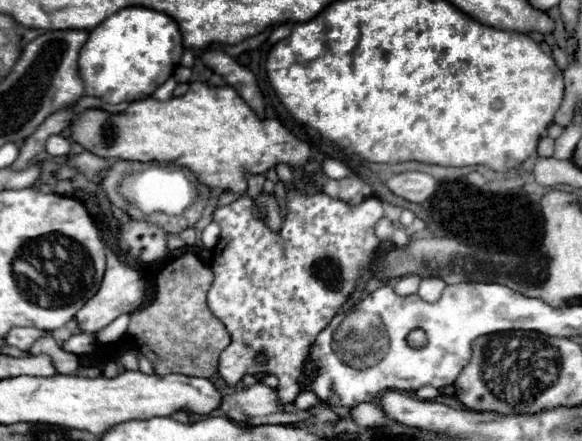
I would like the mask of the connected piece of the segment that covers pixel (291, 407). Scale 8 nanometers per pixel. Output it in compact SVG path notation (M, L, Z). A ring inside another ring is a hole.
M220 377L214 379L214 385L224 395L220 409L228 415L228 419L236 423L292 425L310 419L310 413L298 409L294 403L280 403L276 391L266 385L254 385L250 387L250 391L240 391L238 387L226 387L226 383Z

